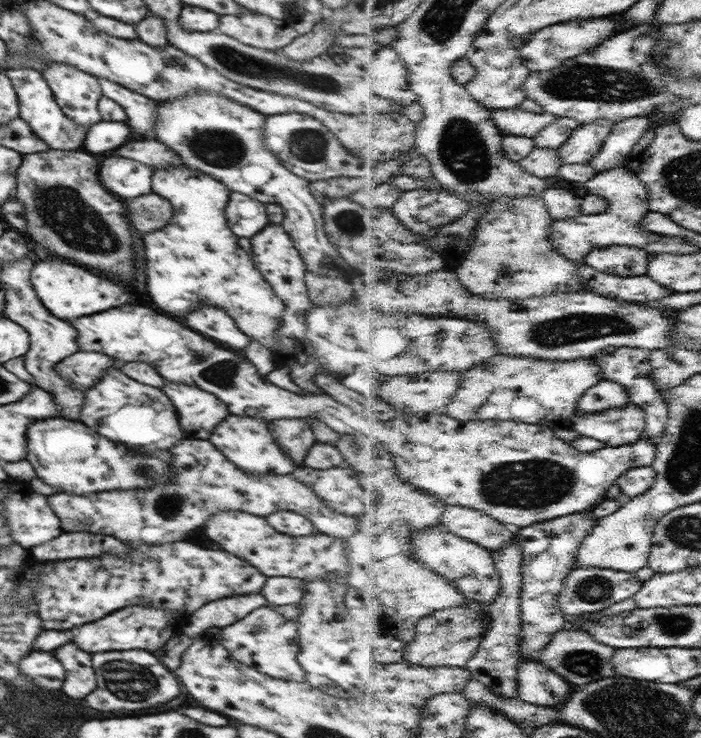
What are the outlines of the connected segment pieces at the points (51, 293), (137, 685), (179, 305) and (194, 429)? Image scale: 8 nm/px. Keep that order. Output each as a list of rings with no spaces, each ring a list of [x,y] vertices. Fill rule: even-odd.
[[[42,259],[42,262],[37,260],[33,268],[31,283],[34,284],[36,296],[56,318],[62,318],[62,320],[74,320],[80,316],[104,312],[104,310],[122,306],[130,300],[130,288],[126,284],[106,278],[102,274],[96,274],[90,268],[68,263],[66,260]]]
[[[122,650],[122,652],[106,652],[92,654],[92,666],[96,670],[98,690],[94,690],[86,702],[90,708],[102,712],[122,712],[122,710],[146,710],[140,704],[156,706],[170,702],[180,694],[179,680],[172,670],[164,666],[157,654],[146,650]]]
[[[186,166],[156,168],[151,177],[152,192],[168,200],[174,206],[174,218],[172,224],[164,226],[162,230],[150,232],[143,238],[144,254],[150,260],[146,264],[148,272],[148,292],[150,298],[158,308],[166,308],[164,312],[174,314],[174,316],[184,316],[188,312],[198,310],[202,304],[218,306],[226,310],[238,324],[238,328],[249,336],[258,340],[266,348],[277,344],[277,330],[281,327],[279,319],[285,312],[284,304],[276,296],[274,289],[264,280],[260,271],[255,267],[249,253],[238,244],[236,236],[230,232],[226,218],[224,218],[224,208],[228,204],[230,190],[222,185],[218,180],[203,174],[198,170]]]
[[[165,381],[162,389],[176,409],[186,438],[206,440],[214,426],[229,415],[227,406],[218,397],[197,386]]]

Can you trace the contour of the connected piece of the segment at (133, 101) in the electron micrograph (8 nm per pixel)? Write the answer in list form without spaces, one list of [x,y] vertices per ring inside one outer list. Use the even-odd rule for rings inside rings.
[[[98,78],[103,95],[114,102],[117,102],[126,113],[128,126],[133,130],[137,138],[149,137],[153,130],[153,124],[157,122],[157,101],[128,90],[111,80]],[[142,134],[142,136],[138,136]]]

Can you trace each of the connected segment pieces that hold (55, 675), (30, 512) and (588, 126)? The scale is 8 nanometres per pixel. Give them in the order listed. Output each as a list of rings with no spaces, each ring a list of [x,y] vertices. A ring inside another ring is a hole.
[[[32,652],[20,662],[20,672],[43,689],[62,688],[64,666],[50,652]]]
[[[8,493],[3,500],[3,515],[12,540],[24,548],[47,543],[64,531],[48,504],[47,495]]]
[[[598,120],[582,123],[572,138],[560,149],[562,166],[591,164],[603,150],[615,127],[614,121]]]

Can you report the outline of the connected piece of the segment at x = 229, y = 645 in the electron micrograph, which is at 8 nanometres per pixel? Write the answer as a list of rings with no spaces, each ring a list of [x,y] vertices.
[[[269,604],[257,608],[233,624],[222,627],[219,636],[228,655],[241,665],[252,666],[256,671],[284,681],[305,682],[306,672],[298,663],[300,640],[298,625],[278,614]]]

